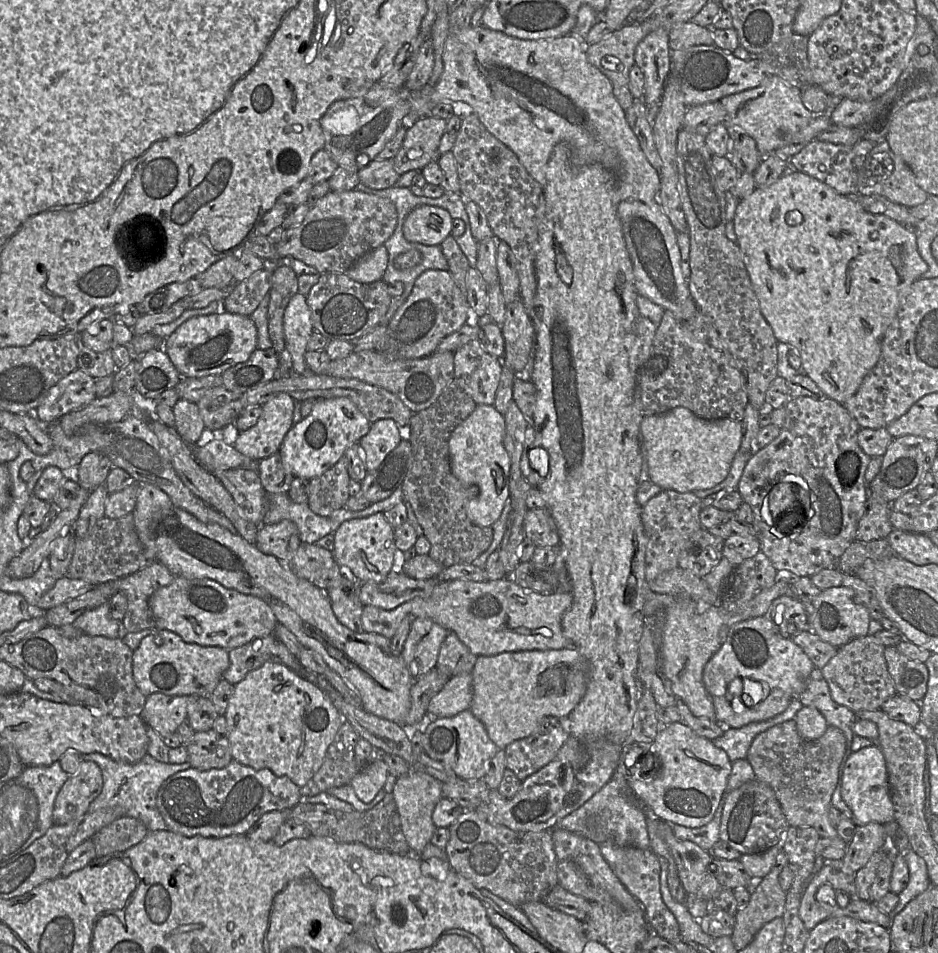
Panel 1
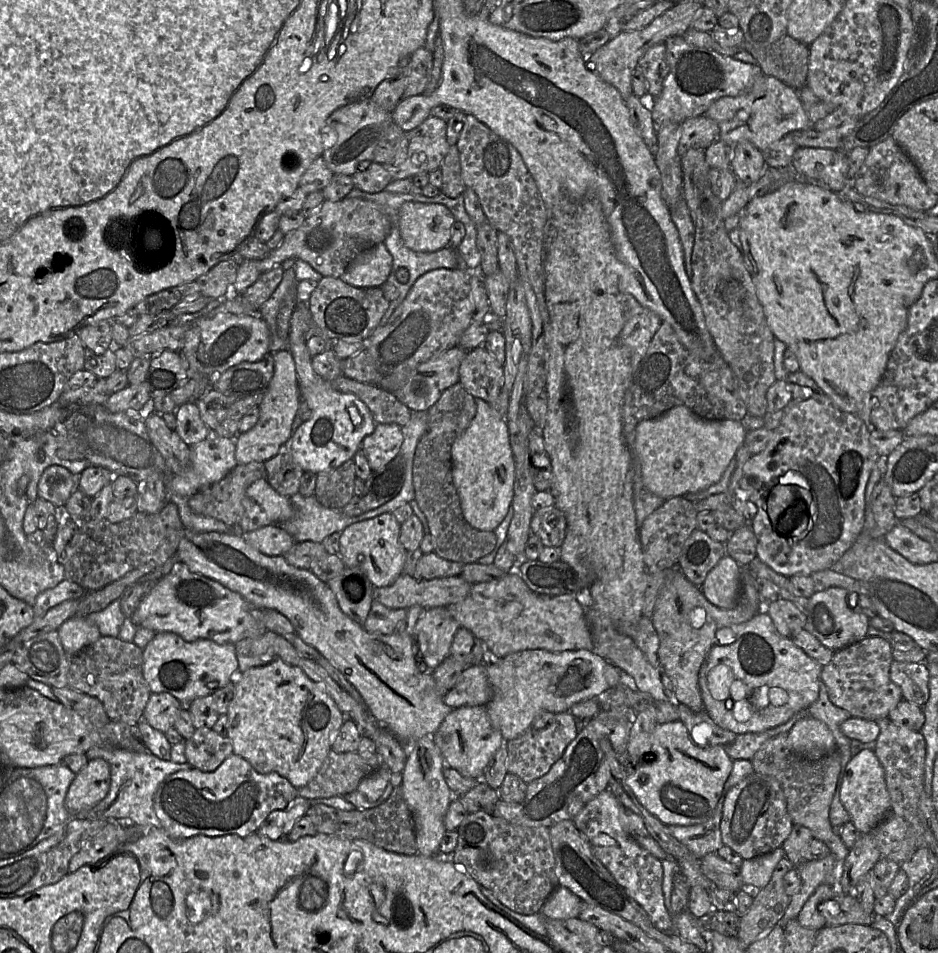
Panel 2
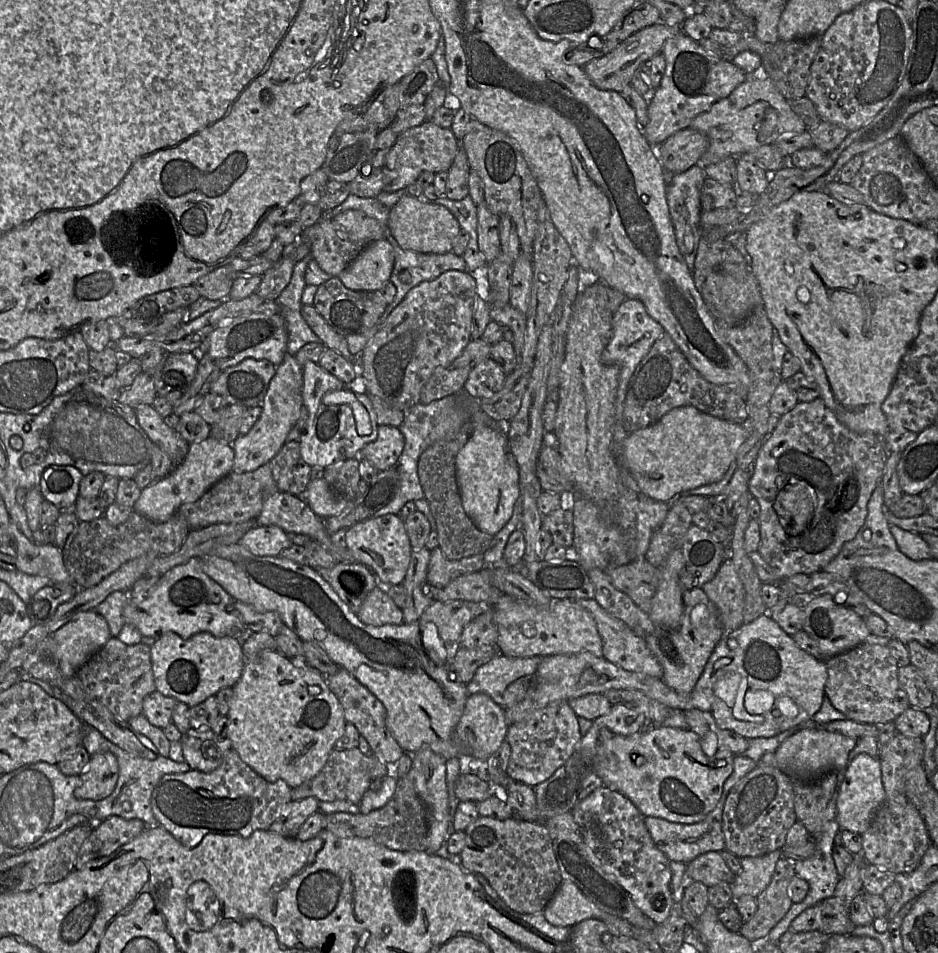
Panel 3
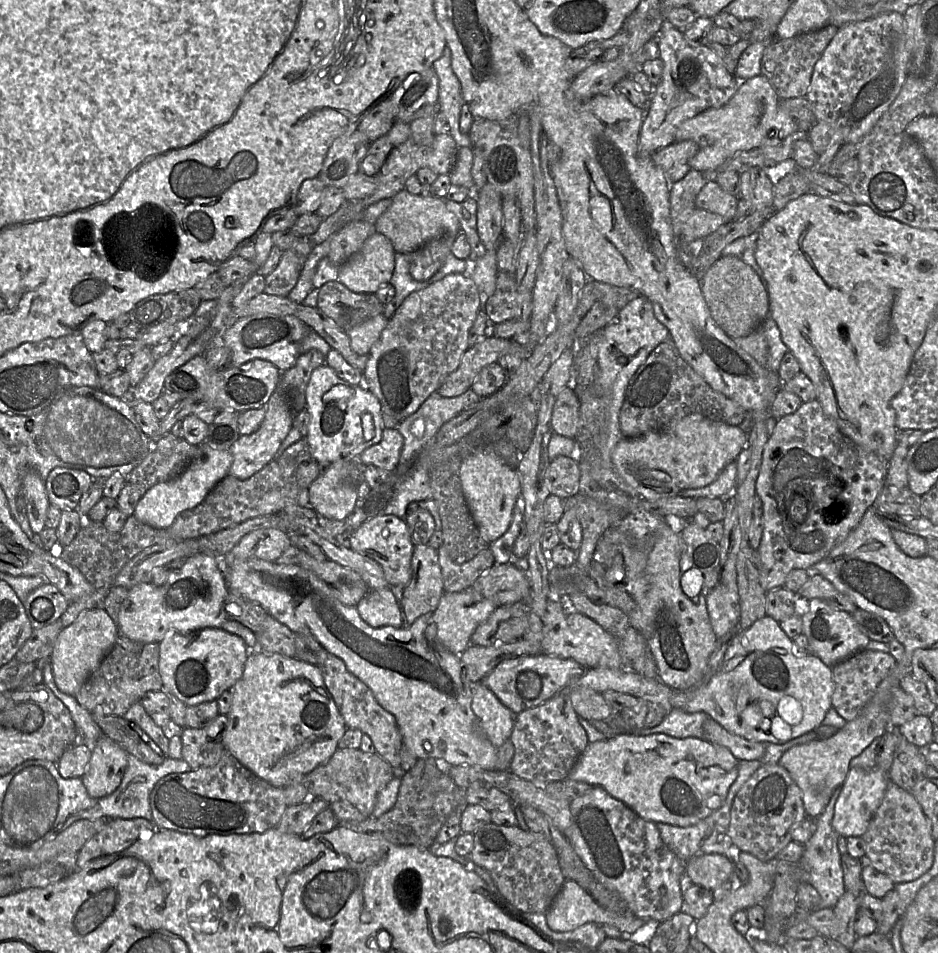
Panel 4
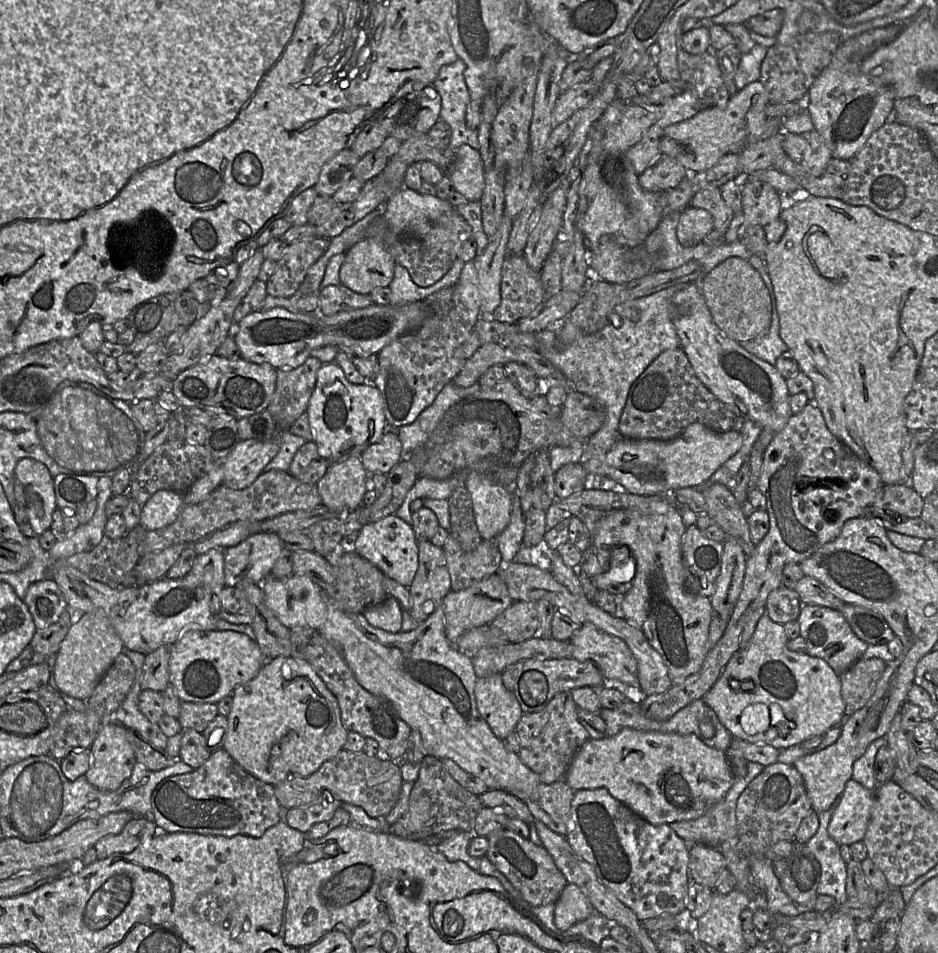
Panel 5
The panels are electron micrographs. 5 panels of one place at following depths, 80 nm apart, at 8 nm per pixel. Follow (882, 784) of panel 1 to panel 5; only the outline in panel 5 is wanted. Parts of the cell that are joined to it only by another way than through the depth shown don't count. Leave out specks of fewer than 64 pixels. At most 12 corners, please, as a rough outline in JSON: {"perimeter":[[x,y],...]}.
{"perimeter":[[851,778],[828,833],[838,845],[861,841],[875,791]]}

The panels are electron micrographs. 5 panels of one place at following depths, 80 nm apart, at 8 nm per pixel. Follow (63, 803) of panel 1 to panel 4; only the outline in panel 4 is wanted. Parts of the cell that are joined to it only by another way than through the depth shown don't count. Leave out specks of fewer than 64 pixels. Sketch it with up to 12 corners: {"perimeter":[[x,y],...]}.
{"perimeter":[[107,736],[82,781],[93,798],[121,784],[128,753]]}

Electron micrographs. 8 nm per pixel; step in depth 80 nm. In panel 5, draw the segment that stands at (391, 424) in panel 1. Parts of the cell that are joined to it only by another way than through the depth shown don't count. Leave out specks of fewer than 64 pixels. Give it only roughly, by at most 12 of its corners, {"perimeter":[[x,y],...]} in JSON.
{"perimeter":[[384,433],[359,457],[370,475],[387,475],[402,460],[397,434]]}

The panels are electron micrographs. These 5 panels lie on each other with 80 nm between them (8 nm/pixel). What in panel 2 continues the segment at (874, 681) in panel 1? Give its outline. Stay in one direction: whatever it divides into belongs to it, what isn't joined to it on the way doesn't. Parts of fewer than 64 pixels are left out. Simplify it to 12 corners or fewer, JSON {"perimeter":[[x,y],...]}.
{"perimeter":[[866,636],[835,651],[821,680],[830,701],[866,720],[903,699],[892,645]]}

